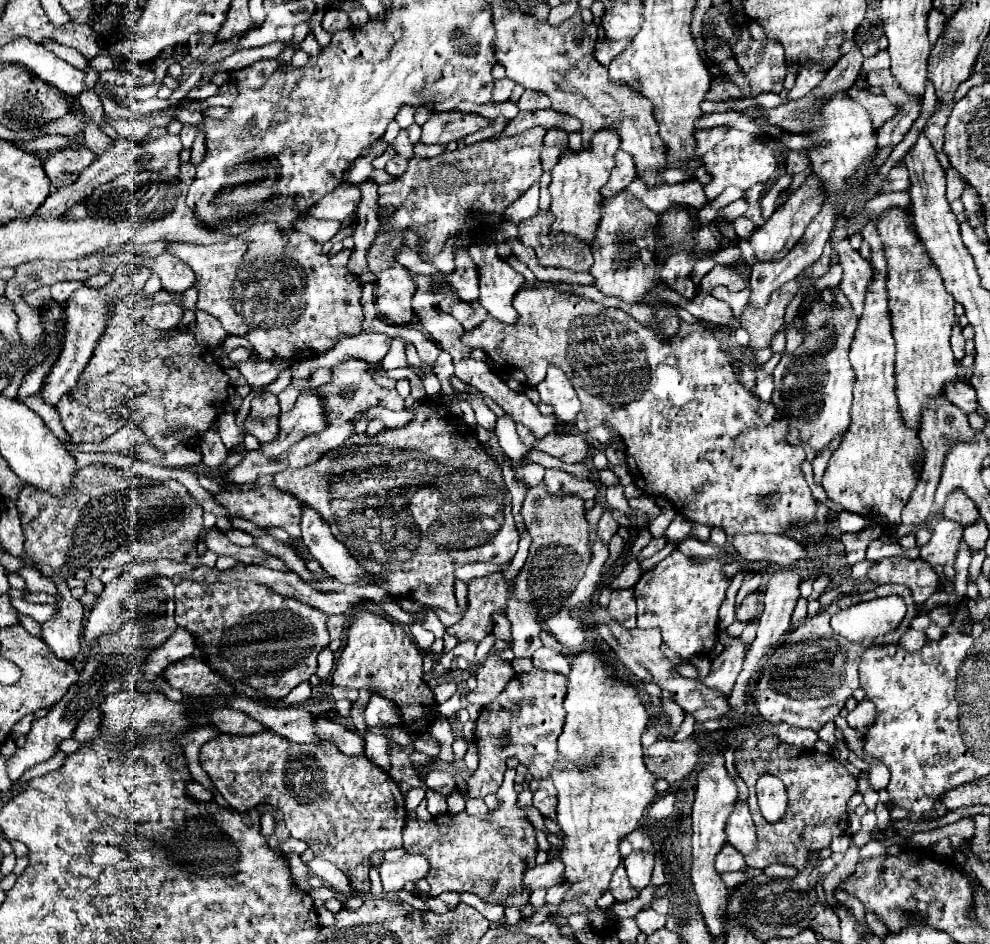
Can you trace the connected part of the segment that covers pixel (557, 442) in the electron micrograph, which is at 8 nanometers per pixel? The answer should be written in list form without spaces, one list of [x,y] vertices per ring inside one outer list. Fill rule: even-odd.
[[[568,430],[566,434],[558,436],[554,432],[550,432],[548,436],[544,436],[544,440],[536,440],[534,450],[546,452],[566,464],[576,464],[576,462],[584,462],[584,458],[588,456],[588,444],[582,438],[582,434]]]

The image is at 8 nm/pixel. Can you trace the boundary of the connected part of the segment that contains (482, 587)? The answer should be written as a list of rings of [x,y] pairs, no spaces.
[[[494,572],[486,578],[476,578],[468,586],[470,608],[462,622],[448,628],[448,634],[456,634],[460,642],[474,640],[480,642],[492,632],[492,612],[506,608],[510,598],[508,584],[500,572]]]

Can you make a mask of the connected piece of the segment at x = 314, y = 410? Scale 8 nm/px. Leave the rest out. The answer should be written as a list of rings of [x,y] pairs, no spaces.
[[[302,392],[294,408],[286,414],[280,414],[278,420],[280,420],[280,436],[276,436],[276,440],[268,444],[260,444],[260,450],[268,458],[276,458],[304,436],[318,434],[328,428],[322,398],[312,392]]]

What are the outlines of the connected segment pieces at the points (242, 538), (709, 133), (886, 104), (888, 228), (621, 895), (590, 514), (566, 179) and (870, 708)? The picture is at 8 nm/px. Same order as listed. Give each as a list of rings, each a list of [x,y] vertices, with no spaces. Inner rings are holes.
[[[230,528],[230,530],[226,530],[224,534],[228,536],[230,542],[234,542],[234,544],[238,544],[238,546],[254,546],[254,536],[250,536],[250,534],[242,532],[242,530]]]
[[[717,126],[695,132],[698,144],[697,156],[702,158],[708,151],[713,150],[725,137],[725,126]]]
[[[850,88],[848,92],[850,92],[852,100],[860,102],[866,108],[866,112],[868,112],[876,130],[880,128],[880,124],[884,124],[884,120],[890,120],[892,116],[896,116],[896,112],[900,112],[900,106],[890,102],[884,94],[874,96],[868,90],[856,90],[856,88]]]
[[[890,206],[880,220],[876,220],[876,228],[880,232],[888,262],[886,288],[892,334],[896,340],[896,396],[906,426],[918,430],[924,402],[928,398],[938,398],[944,382],[954,380],[960,370],[960,364],[956,364],[950,348],[950,336],[956,322],[956,300],[946,292],[936,264],[928,258],[928,250],[910,224],[910,212],[906,208]]]
[[[622,864],[616,868],[616,872],[614,872],[614,876],[612,876],[612,882],[610,882],[610,888],[608,888],[608,890],[612,892],[612,896],[616,898],[616,902],[630,902],[630,900],[638,898],[638,894],[640,894],[640,892],[636,892],[636,890],[630,886],[628,876],[626,876]]]
[[[596,504],[592,510],[586,512],[586,520],[588,520],[588,524],[590,524],[590,532],[596,532],[596,530],[598,530],[598,520],[600,520],[602,512],[604,512],[604,508],[602,508],[600,504]]]
[[[600,130],[594,134],[592,138],[592,148],[582,150],[578,154],[572,154],[570,150],[566,150],[560,158],[560,162],[554,166],[552,170],[552,184],[550,184],[550,196],[552,196],[552,208],[550,212],[554,214],[554,224],[552,228],[552,238],[556,244],[560,244],[562,240],[558,240],[558,234],[564,236],[574,236],[584,244],[592,244],[596,238],[596,230],[600,224],[600,208],[602,208],[602,194],[600,188],[608,182],[608,176],[614,168],[614,154],[620,146],[620,140],[616,136],[616,132],[612,130]]]
[[[868,700],[860,702],[852,712],[850,712],[850,718],[848,718],[848,726],[866,734],[866,730],[872,726],[874,722],[874,704],[870,704]]]

